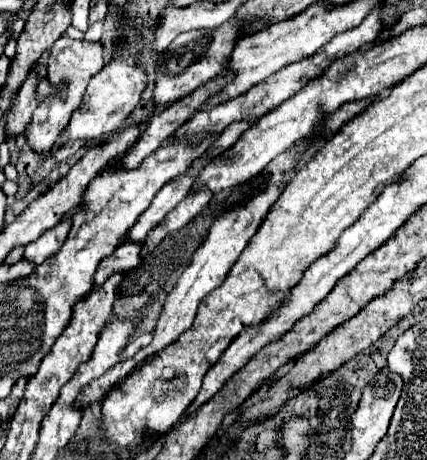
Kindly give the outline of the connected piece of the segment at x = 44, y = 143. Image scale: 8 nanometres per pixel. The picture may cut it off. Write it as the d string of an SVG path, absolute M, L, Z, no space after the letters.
M61 37L53 49L49 51L49 81L59 87L59 93L55 97L49 97L49 101L45 99L33 113L27 129L25 129L25 137L29 143L29 149L35 151L37 155L41 155L41 159L49 157L49 151L53 147L53 143L57 141L61 129L65 129L65 125L69 123L69 117L73 115L73 111L81 105L81 97L89 85L89 79L93 75L97 75L103 69L105 61L103 61L103 47L101 43L89 43L89 41L75 41L69 37Z

